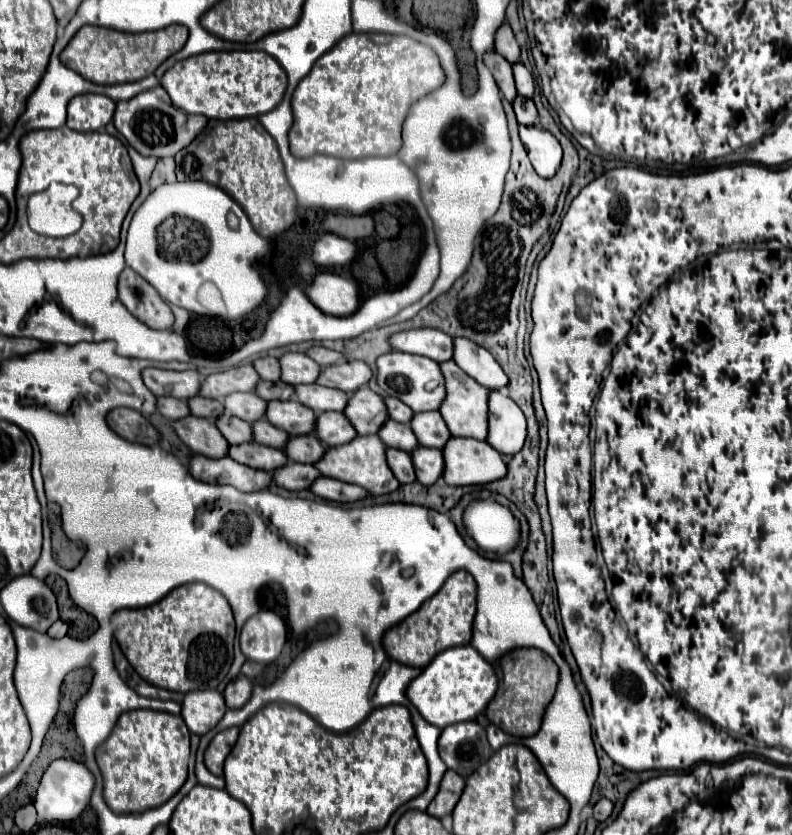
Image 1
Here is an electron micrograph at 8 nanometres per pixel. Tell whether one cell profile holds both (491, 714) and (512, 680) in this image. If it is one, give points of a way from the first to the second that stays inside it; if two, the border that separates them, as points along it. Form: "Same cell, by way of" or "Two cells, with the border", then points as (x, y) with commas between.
Same cell, by way of (504, 698)

